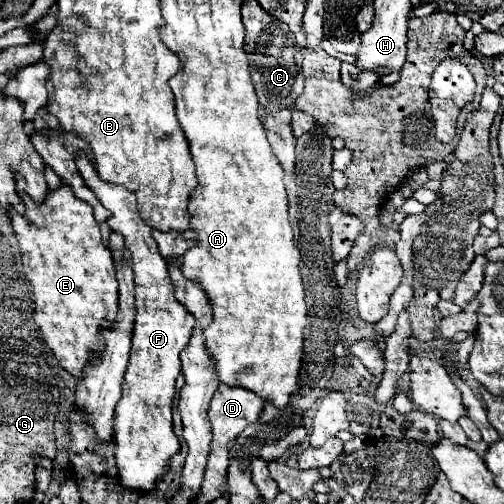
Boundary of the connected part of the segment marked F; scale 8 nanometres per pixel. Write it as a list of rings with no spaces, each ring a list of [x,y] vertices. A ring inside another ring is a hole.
[[[78,153],[74,157],[74,161],[76,161],[76,167],[78,167],[84,183],[94,191],[98,201],[112,213],[106,219],[106,223],[114,233],[120,233],[124,237],[126,249],[130,251],[130,259],[132,259],[134,285],[136,285],[136,321],[134,321],[134,333],[132,333],[130,363],[128,363],[128,369],[124,375],[124,385],[122,385],[122,399],[118,401],[116,415],[114,415],[114,441],[116,441],[116,463],[118,463],[120,483],[124,487],[148,491],[148,487],[156,487],[156,479],[160,479],[166,473],[168,459],[180,451],[178,437],[172,431],[172,401],[176,395],[174,383],[176,383],[176,377],[180,375],[180,365],[182,365],[180,351],[188,345],[196,319],[174,297],[166,259],[158,253],[158,245],[152,237],[152,227],[148,227],[140,217],[140,211],[136,207],[136,195],[132,191],[128,191],[124,185],[114,185],[114,183],[102,181],[94,163],[86,155]]]

